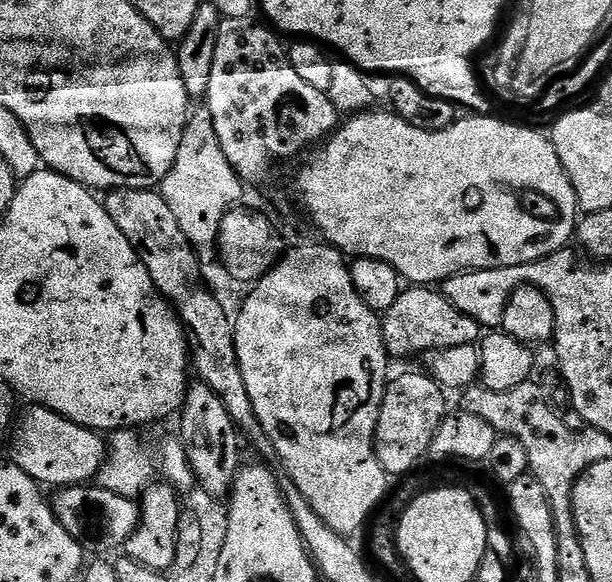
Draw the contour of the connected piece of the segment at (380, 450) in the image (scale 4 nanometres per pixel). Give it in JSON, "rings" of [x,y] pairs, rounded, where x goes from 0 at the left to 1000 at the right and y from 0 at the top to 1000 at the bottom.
{"rings":[[[665,639],[637,655],[632,675],[623,691],[623,711],[613,741],[613,778],[631,808],[634,820],[658,818],[685,797],[690,784],[704,775],[708,746],[721,732],[724,716],[732,713],[727,670],[703,646],[685,639]]]}

